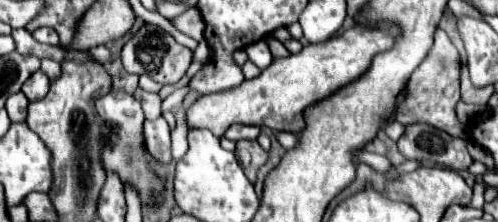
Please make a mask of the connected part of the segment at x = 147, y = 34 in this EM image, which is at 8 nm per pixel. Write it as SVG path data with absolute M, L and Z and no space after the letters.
M145 23L125 45L121 51L123 57L123 65L129 73L137 73L137 75L149 75L151 79L159 81L159 83L177 83L189 69L191 65L191 51L183 45L179 45L173 35L169 35L167 31L163 31L157 25Z

